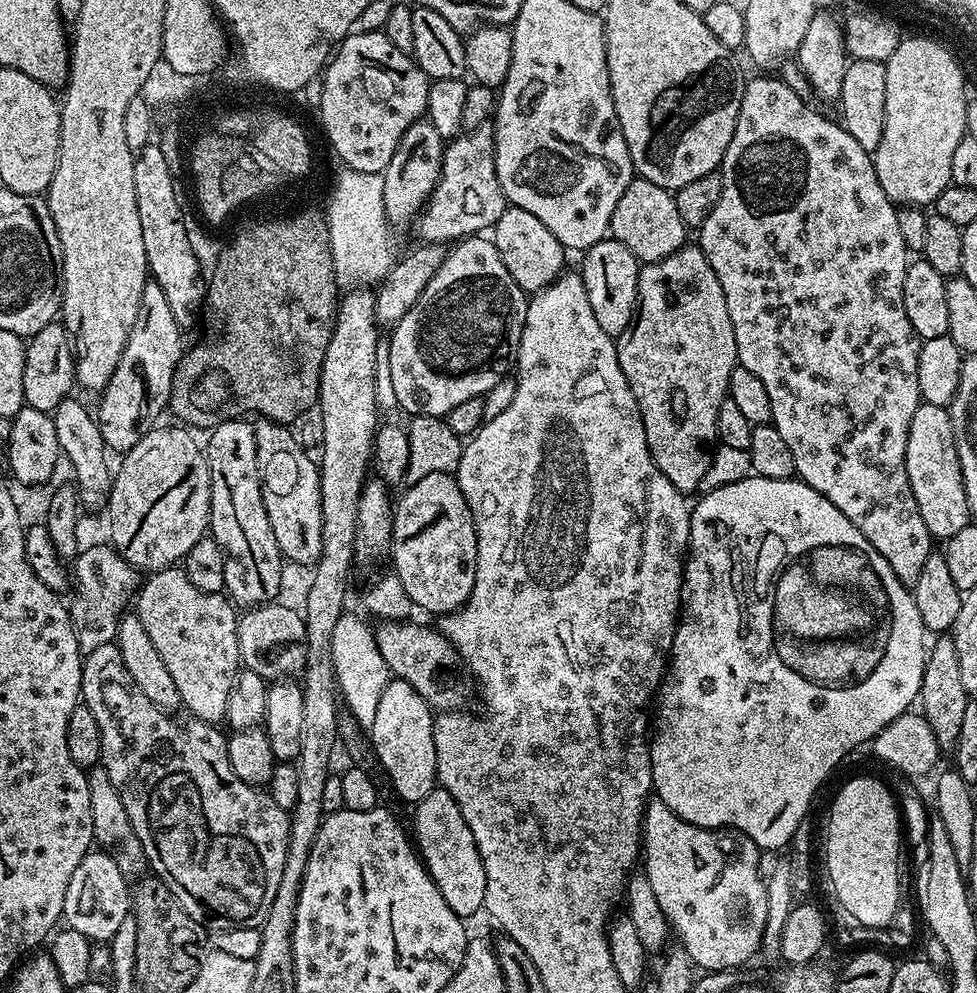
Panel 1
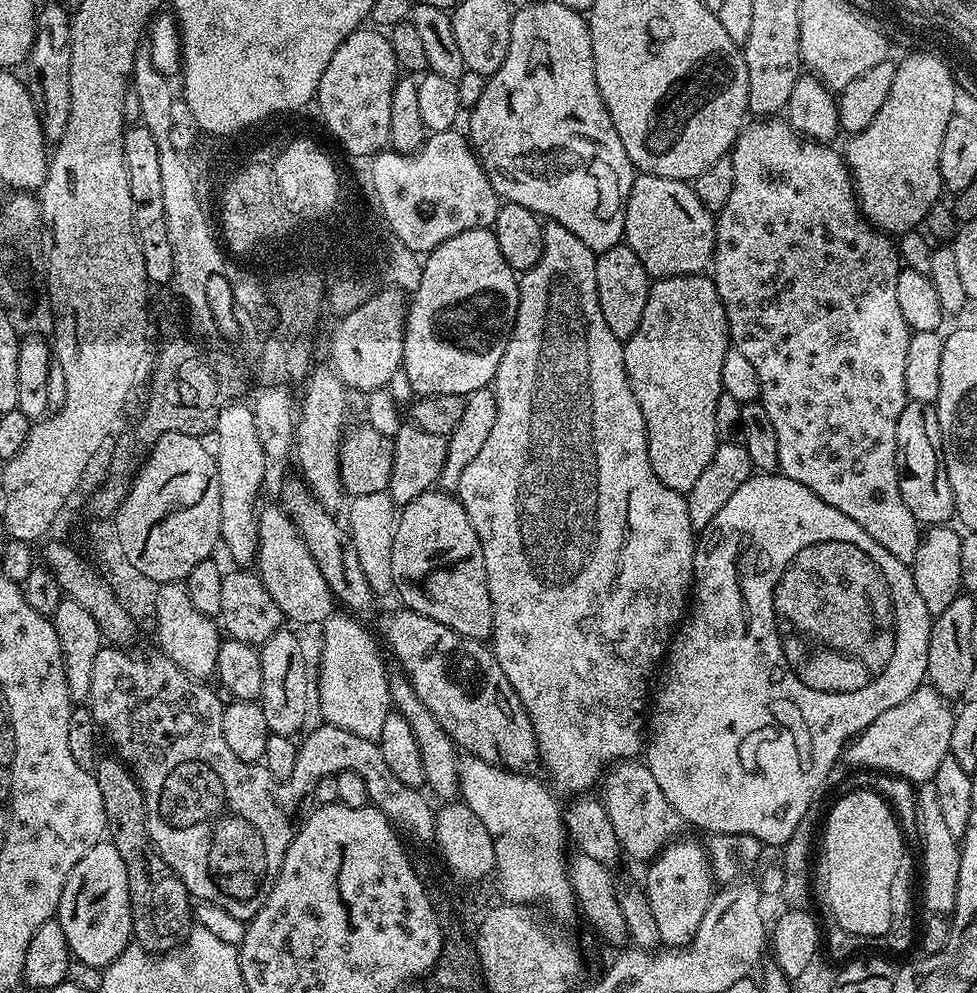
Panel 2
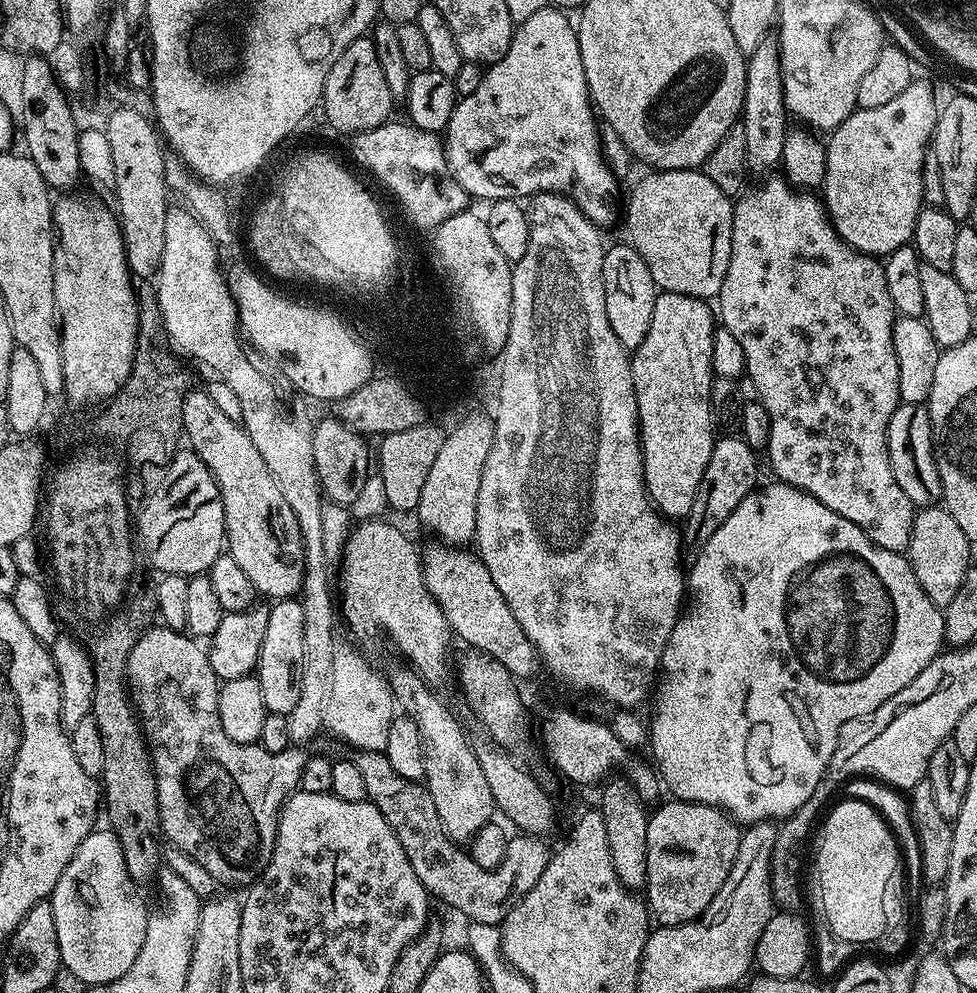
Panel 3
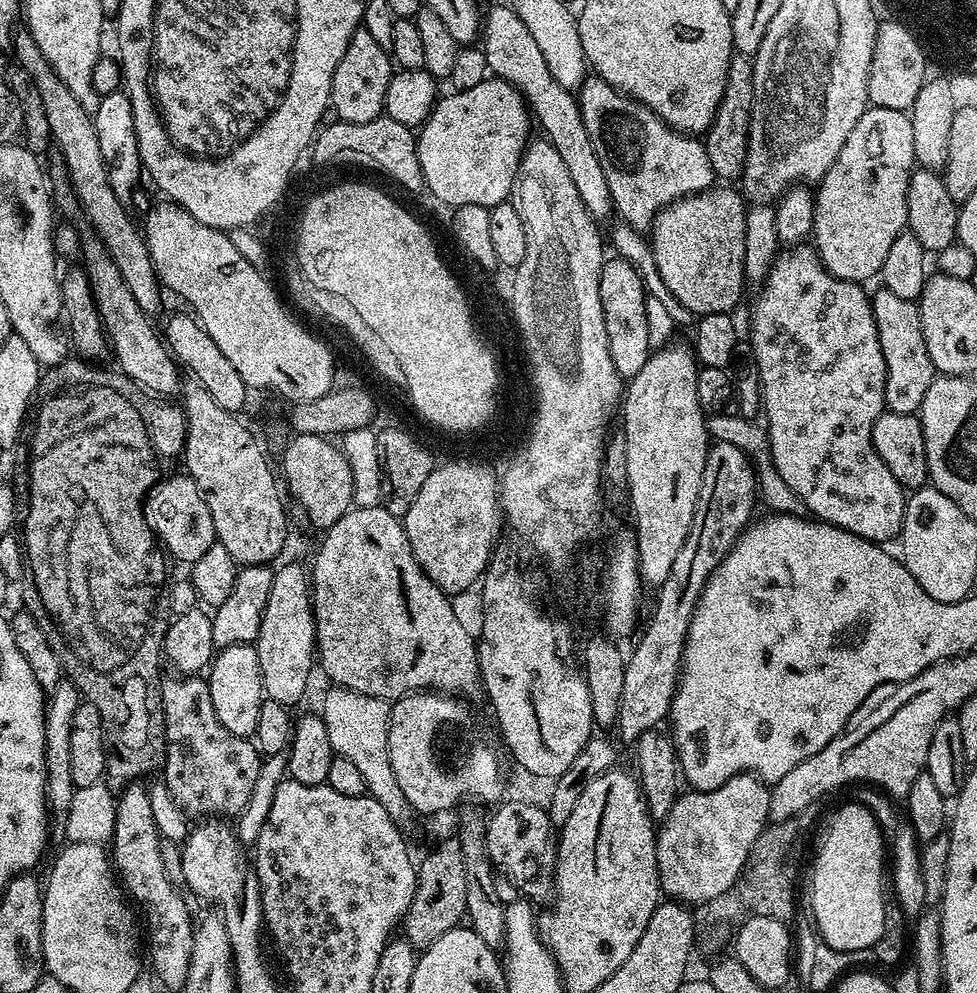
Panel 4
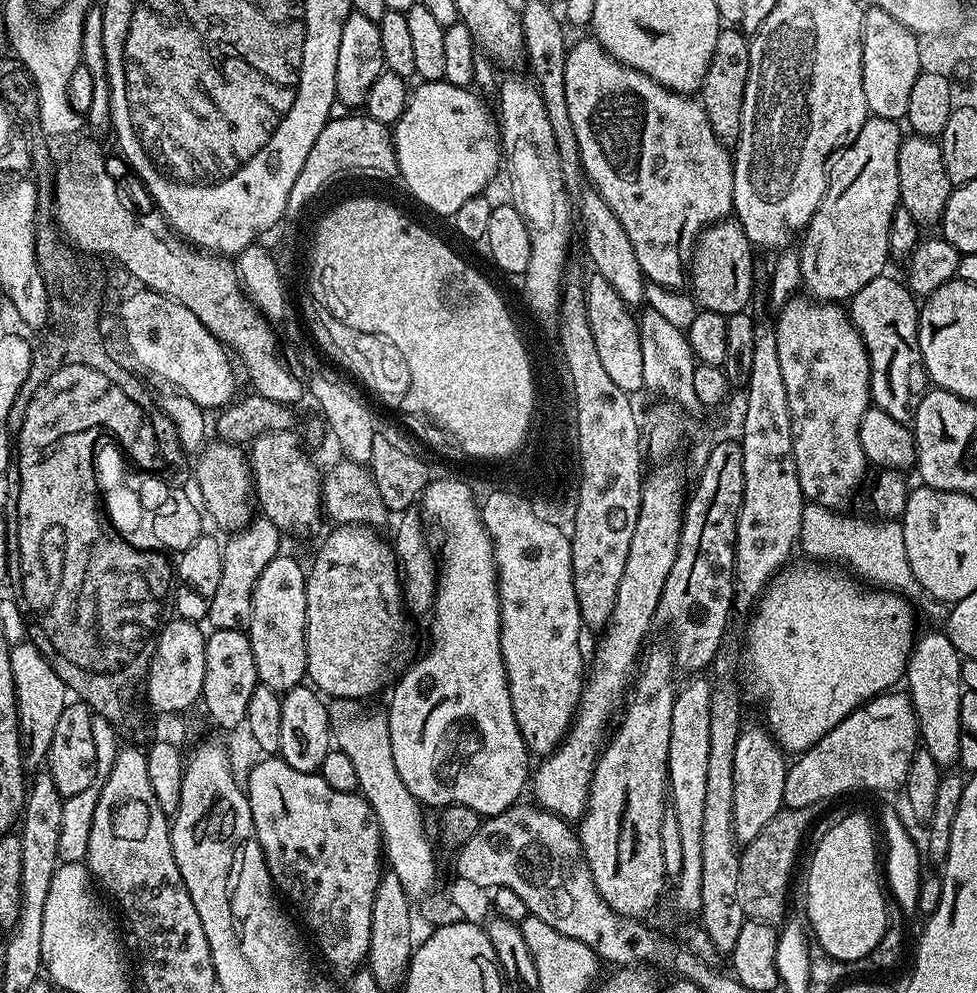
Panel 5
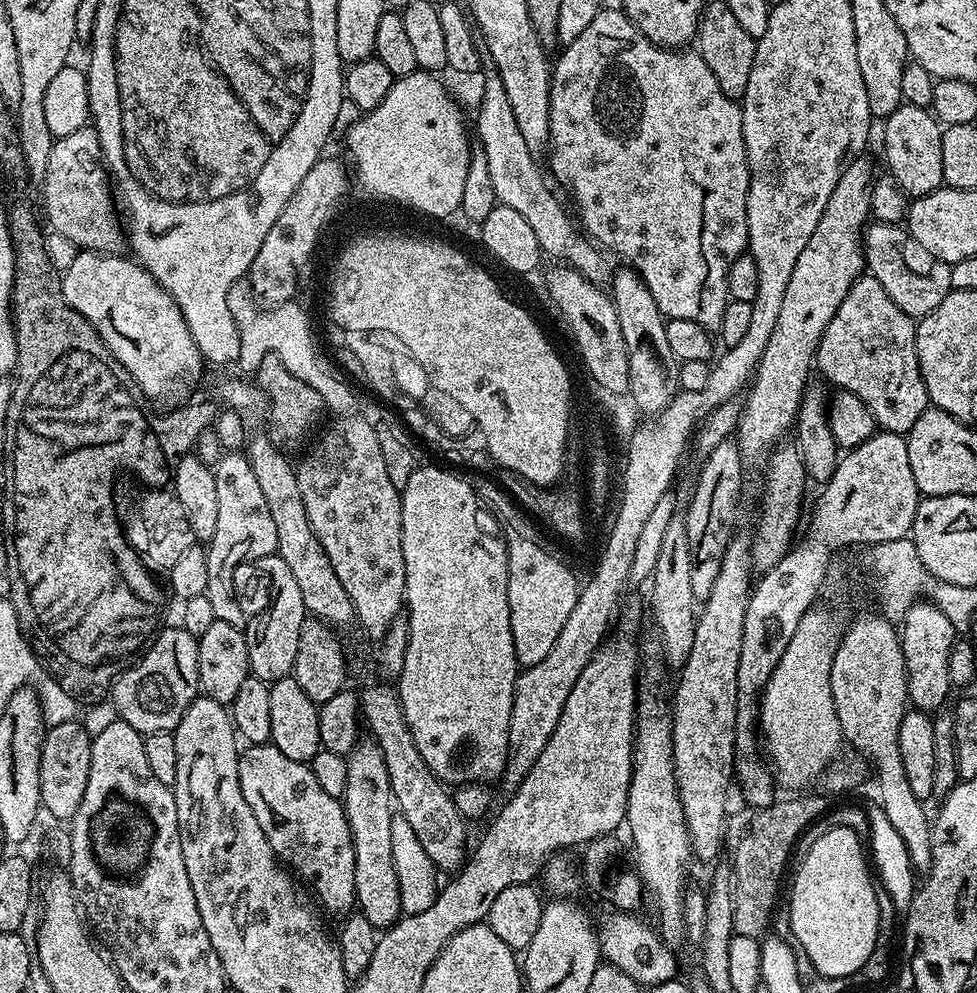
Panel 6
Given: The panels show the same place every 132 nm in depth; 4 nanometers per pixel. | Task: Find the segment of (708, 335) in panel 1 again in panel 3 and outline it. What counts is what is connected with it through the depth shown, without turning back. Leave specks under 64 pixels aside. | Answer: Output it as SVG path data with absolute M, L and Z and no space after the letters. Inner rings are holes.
M660 292L654 302L654 315L650 318L650 330L646 338L631 353L634 394L640 415L640 453L644 459L644 488L653 508L672 522L683 521L694 506L702 474L706 474L706 462L714 443L710 386L712 371L712 335L718 327L714 308L709 301L690 298L686 294Z

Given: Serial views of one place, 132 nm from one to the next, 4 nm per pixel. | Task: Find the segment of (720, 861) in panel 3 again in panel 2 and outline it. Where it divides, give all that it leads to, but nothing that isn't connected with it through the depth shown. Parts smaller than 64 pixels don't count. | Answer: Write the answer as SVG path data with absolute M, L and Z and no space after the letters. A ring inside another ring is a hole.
M684 839L673 840L660 851L660 855L647 865L648 877L642 882L651 913L658 922L661 945L670 948L687 948L692 943L714 895L714 877L707 847L701 841L699 844L696 840Z

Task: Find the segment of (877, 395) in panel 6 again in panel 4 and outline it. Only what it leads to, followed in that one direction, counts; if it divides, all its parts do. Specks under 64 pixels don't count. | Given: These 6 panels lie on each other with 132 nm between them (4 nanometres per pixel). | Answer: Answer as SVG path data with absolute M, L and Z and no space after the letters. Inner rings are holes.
M881 287L871 293L872 313L878 326L878 342L882 346L882 358L886 358L886 386L884 387L884 403L887 411L898 414L919 413L922 398L926 398L926 390L930 390L932 381L938 371L932 364L930 353L923 338L920 305L915 300L898 298L898 294L890 294L890 290Z

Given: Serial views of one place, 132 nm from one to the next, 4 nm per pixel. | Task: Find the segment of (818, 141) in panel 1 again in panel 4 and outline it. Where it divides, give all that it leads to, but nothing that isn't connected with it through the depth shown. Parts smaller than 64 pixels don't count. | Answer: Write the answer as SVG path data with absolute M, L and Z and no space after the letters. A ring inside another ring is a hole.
M804 242L785 247L777 255L762 287L752 304L750 355L760 371L762 412L768 415L766 431L772 465L815 519L853 532L863 540L895 541L904 525L906 490L890 474L890 466L882 462L872 441L874 422L886 410L886 358L882 358L869 293L864 293L857 281L830 274L815 247Z

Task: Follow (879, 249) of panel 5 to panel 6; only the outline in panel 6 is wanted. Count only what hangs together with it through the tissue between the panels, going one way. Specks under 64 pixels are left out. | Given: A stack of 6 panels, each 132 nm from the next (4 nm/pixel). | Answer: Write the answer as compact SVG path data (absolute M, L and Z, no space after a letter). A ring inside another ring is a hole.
M856 160L851 164L852 161L841 171L838 186L834 186L834 194L830 194L830 202L826 202L826 210L822 210L822 218L818 218L818 226L814 226L814 234L810 234L810 242L806 242L802 254L798 254L798 262L794 262L790 283L786 285L786 294L782 297L778 322L774 322L774 334L770 334L770 342L766 342L766 350L762 350L750 387L743 397L745 400L742 400L740 423L736 426L734 439L742 454L745 473L763 473L764 467L768 464L769 455L787 437L784 435L787 432L789 435L793 431L796 415L804 397L804 389L810 384L808 375L814 372L816 347L820 345L826 326L830 326L830 318L838 314L838 306L842 306L842 298L846 298L850 286L854 286L854 282L865 271L862 237L870 220L874 171L872 172L872 164L868 160Z

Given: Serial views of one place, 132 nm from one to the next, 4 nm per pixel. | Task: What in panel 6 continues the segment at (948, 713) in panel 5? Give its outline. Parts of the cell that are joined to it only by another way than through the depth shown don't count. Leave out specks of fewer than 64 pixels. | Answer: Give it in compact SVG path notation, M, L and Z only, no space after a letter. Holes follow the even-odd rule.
M920 599L904 616L899 625L900 645L906 658L908 675L908 698L913 709L935 714L949 703L948 695L954 692L950 682L950 650L958 638L950 618L942 614L938 606L929 600Z

